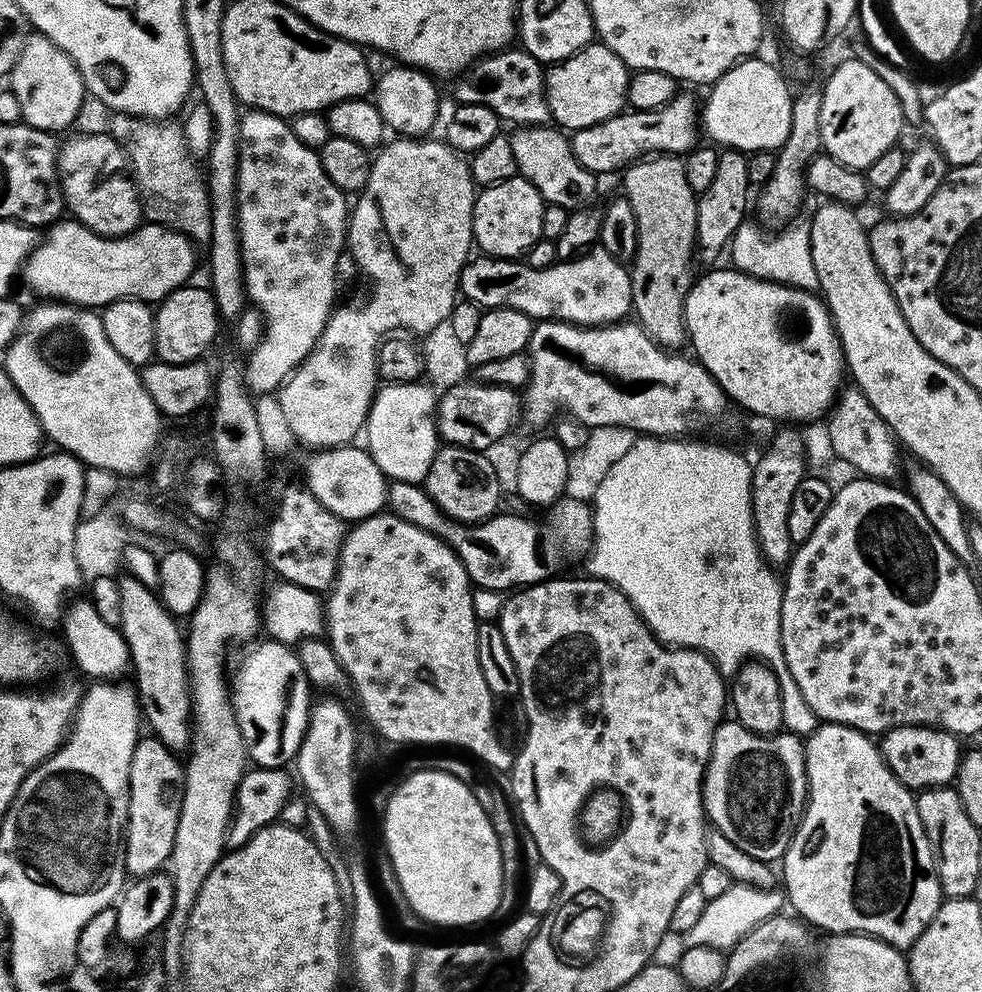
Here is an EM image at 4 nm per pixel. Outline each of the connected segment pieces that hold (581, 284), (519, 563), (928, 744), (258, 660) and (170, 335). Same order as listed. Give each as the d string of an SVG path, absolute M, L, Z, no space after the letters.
M592 246L575 258L561 259L549 268L535 268L516 258L480 254L469 259L460 275L459 295L479 304L481 309L509 308L526 314L534 322L561 320L579 324L582 328L598 328L605 324L619 324L624 315L632 312L632 274L621 261L616 260L601 246Z
M401 480L389 483L386 508L391 515L422 526L422 530L446 541L460 557L468 579L476 588L491 588L503 593L504 588L512 590L517 586L538 584L549 575L547 566L540 561L540 532L535 522L524 516L497 514L479 524L462 524L449 518L421 485Z
M911 724L883 733L882 751L890 770L908 788L923 790L948 786L955 781L962 755L961 741L951 732L941 732L931 726Z
M268 638L265 641L265 644L252 646L257 648L245 654L236 677L231 677L232 709L236 712L249 761L257 768L284 768L295 761L304 741L314 692L295 651L277 640Z
M192 287L175 288L154 308L155 359L167 364L185 364L191 360L201 359L205 355L203 352L215 342L216 331L222 323L222 317L216 311L216 299L213 298L211 291L207 287Z

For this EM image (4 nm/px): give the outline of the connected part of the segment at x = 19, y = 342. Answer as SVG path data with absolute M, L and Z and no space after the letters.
M40 302L37 308L29 307L19 334L12 339L3 356L3 371L34 410L41 433L47 439L49 436L57 449L77 456L88 468L105 468L120 478L149 471L162 444L162 417L150 394L146 394L139 371L110 346L106 330L102 330L99 311L63 302Z

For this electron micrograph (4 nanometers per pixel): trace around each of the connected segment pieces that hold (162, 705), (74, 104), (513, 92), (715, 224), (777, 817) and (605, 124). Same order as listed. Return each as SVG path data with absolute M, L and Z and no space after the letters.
M127 574L119 577L122 594L122 622L119 630L128 647L130 672L136 675L134 687L140 701L143 719L155 736L180 754L189 747L192 738L192 693L188 690L186 636L177 617L164 608L153 589L142 586L138 578Z
M33 31L26 38L22 54L18 54L12 67L11 80L10 91L14 98L18 98L18 106L22 109L21 121L31 128L53 134L60 134L63 128L75 122L86 97L84 80L72 59L38 31Z
M509 46L499 52L489 52L475 60L469 68L460 73L456 84L452 88L453 101L456 104L481 104L494 114L500 116L501 121L512 123L512 126L526 124L548 124L552 120L550 106L544 97L544 74L546 68L520 46Z
M723 149L718 160L717 173L709 189L697 197L696 203L696 241L697 255L710 262L716 259L720 250L729 242L739 228L746 206L748 204L748 190L750 190L749 174L747 172L748 159L745 153L736 149Z
M721 722L717 726L712 742L712 752L708 755L708 771L704 774L704 810L711 827L726 834L726 838L730 838L730 842L734 842L734 846L738 846L738 850L746 850L746 854L759 860L776 862L783 857L784 851L788 849L788 843L791 842L796 829L796 823L804 813L804 805L807 803L808 779L806 778L806 762L804 761L804 740L801 737L794 736L787 730L781 730L775 736L759 736L735 722Z
M676 94L660 108L648 111L625 110L618 116L586 126L571 133L574 158L593 174L619 173L625 166L649 154L687 154L697 147L698 100L692 96Z

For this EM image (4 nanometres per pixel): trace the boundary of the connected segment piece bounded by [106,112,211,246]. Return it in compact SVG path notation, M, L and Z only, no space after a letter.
M124 112L109 117L107 135L114 137L128 156L135 183L142 193L143 215L153 224L162 224L181 232L197 245L207 245L211 238L208 185L201 169L200 172L196 169L197 161L186 146L183 127L176 122L150 120L146 116L128 116Z

